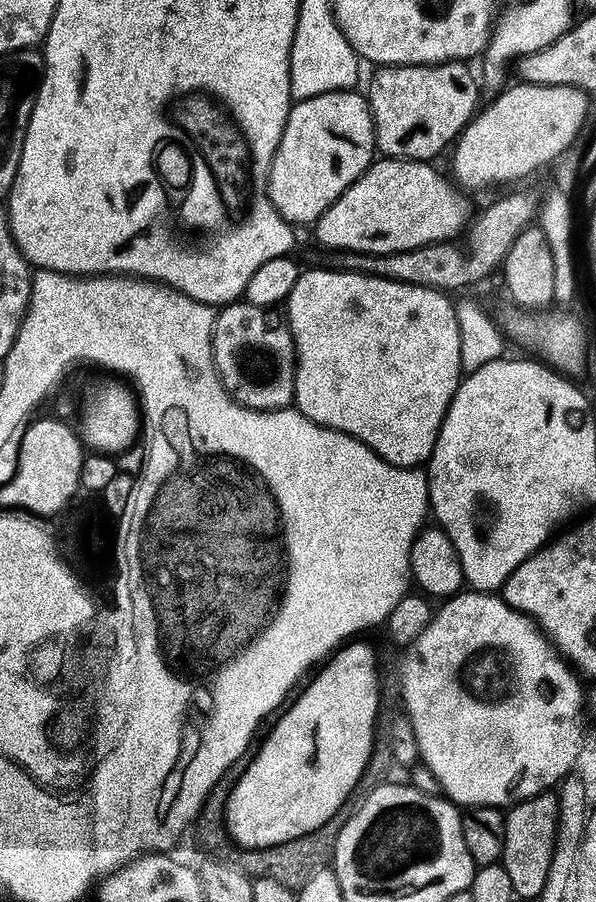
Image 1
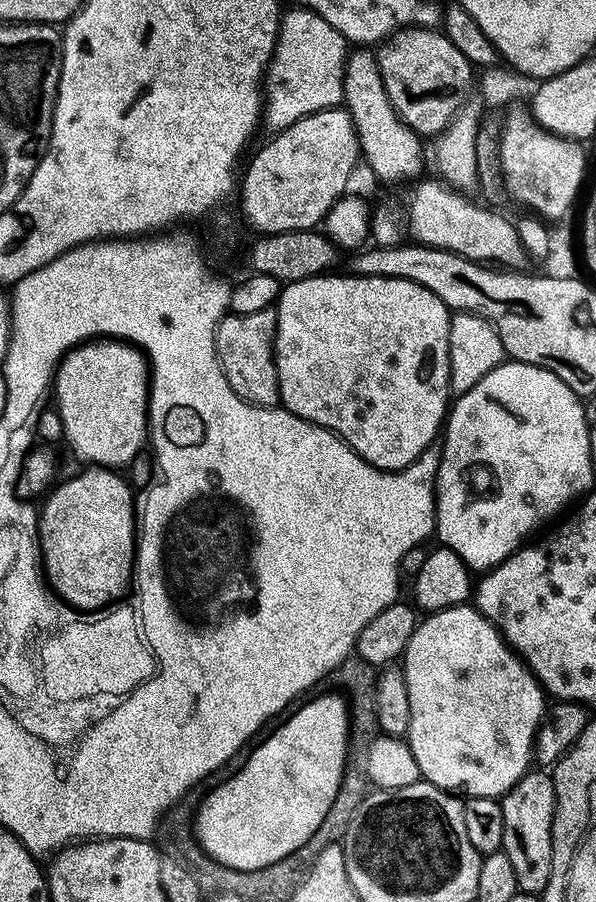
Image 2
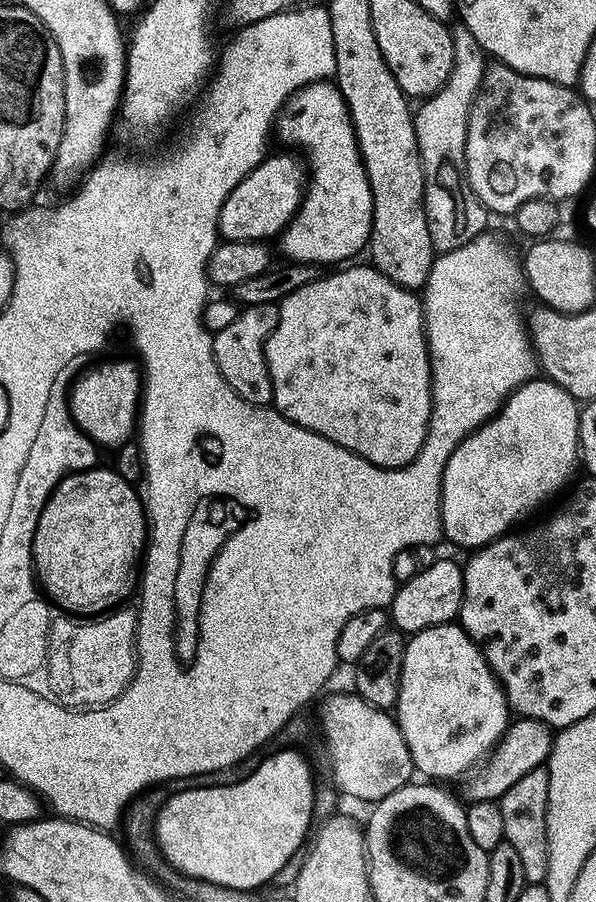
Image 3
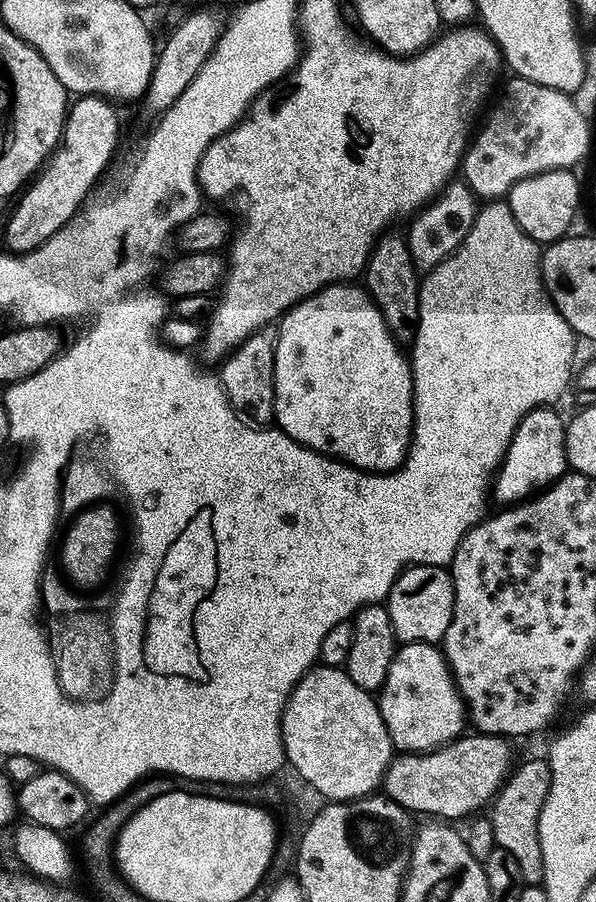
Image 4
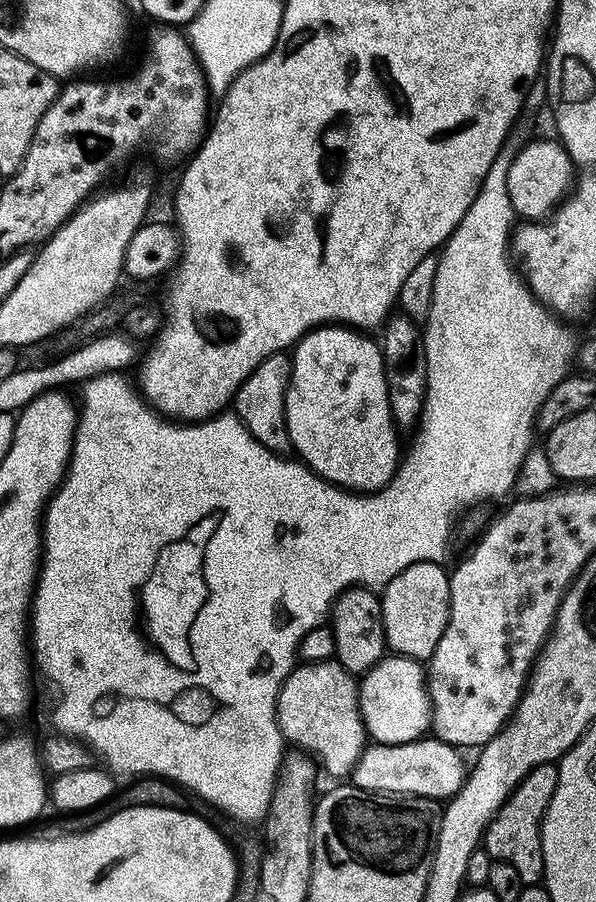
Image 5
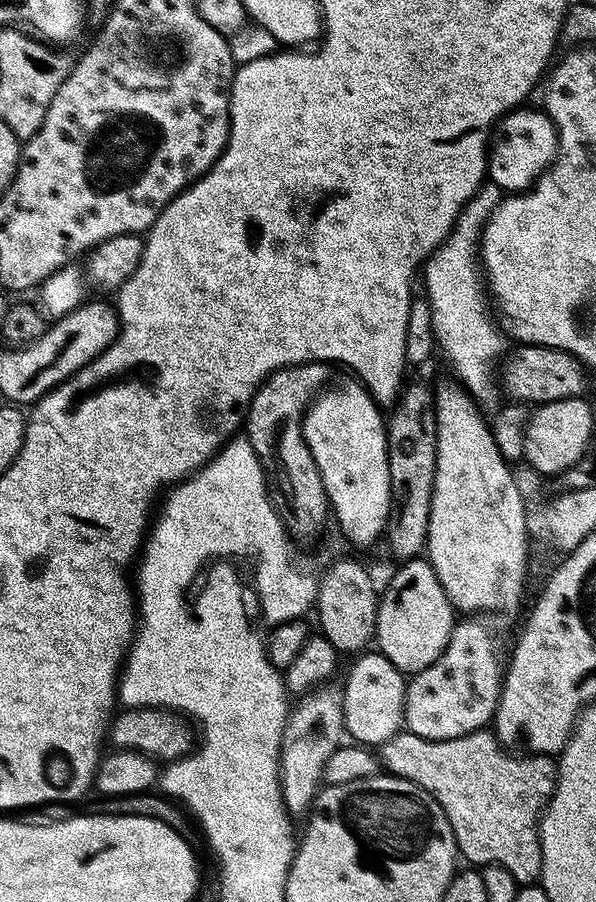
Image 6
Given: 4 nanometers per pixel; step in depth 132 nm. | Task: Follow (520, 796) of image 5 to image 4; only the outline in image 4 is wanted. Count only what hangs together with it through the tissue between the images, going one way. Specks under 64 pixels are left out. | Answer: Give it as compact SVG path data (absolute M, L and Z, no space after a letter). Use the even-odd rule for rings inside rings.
M544 759L528 760L520 769L518 768L509 775L506 781L508 812L504 812L500 816L502 823L516 825L506 829L505 832L497 831L496 842L499 847L510 850L510 854L514 854L514 858L518 858L524 871L525 885L540 886L544 882L544 863L542 862L542 846L540 845L540 836L536 832L536 825L540 822L540 811L552 785L552 766L547 759Z

